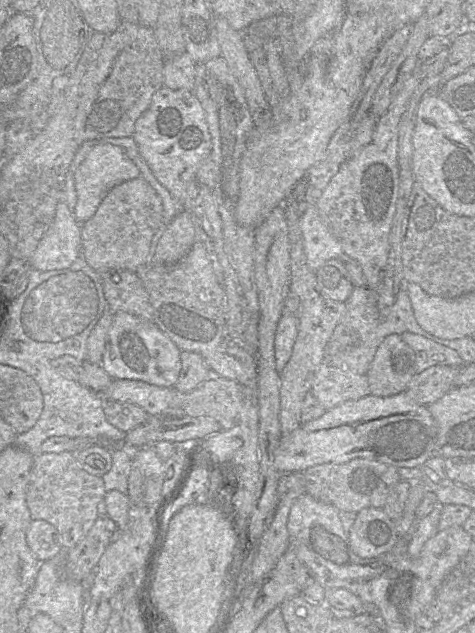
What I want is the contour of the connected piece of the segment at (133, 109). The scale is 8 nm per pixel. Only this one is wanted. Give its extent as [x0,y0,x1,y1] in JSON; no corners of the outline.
[74,21,166,144]

